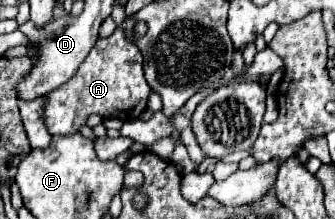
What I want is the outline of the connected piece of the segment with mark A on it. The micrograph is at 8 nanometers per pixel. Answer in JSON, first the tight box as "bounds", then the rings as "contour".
{"bounds":[43,29,151,135],"contour":[[[115,29],[109,39],[99,39],[77,73],[61,87],[49,91],[43,99],[43,121],[51,135],[73,135],[91,113],[101,117],[121,117],[121,121],[137,119],[145,107],[151,87],[143,77],[143,55],[139,47],[125,37],[123,29]]]}

